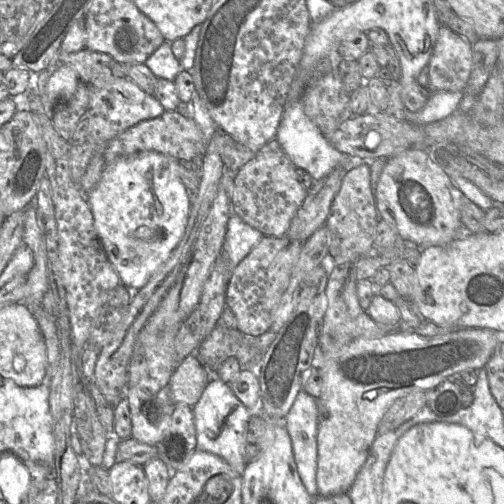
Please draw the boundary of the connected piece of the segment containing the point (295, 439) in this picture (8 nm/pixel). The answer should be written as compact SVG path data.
M302 389L284 419L284 425L291 439L299 477L313 498L318 497L316 481L318 424L318 401Z

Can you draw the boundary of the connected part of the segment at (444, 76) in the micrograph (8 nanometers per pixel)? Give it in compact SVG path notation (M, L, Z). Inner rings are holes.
M440 25L428 62L430 94L461 91L468 84L473 64L473 44L450 28Z

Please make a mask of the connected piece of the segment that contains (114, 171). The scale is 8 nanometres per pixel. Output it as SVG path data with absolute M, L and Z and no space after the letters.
M154 151L119 157L104 168L97 185L86 195L94 227L121 283L139 290L170 257L180 243L191 208L190 192L179 175L179 160Z

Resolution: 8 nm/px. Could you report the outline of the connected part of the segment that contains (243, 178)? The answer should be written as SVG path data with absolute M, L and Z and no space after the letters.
M277 140L269 141L236 174L232 194L233 214L265 236L287 235L290 223L307 197L296 167Z

